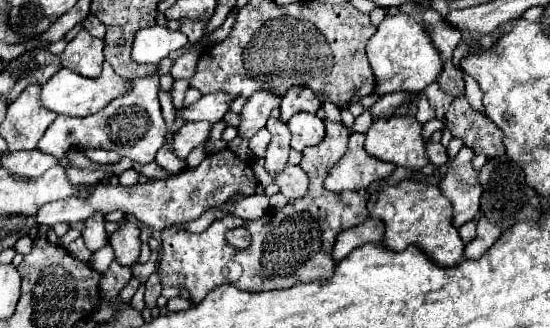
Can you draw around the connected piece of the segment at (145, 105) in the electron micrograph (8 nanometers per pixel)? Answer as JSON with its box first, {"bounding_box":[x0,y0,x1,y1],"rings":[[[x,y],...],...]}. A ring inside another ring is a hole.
{"bounding_box":[37,72,165,164],"rings":[[[157,72],[151,76],[131,80],[131,88],[125,96],[111,100],[103,110],[99,110],[93,116],[85,118],[57,116],[55,122],[47,128],[45,136],[39,140],[37,148],[57,158],[63,158],[63,154],[69,152],[71,148],[81,148],[81,150],[103,148],[103,150],[115,150],[119,156],[127,156],[139,164],[153,162],[165,138],[165,122],[161,116],[159,96],[157,96],[159,76],[161,74]]]}

